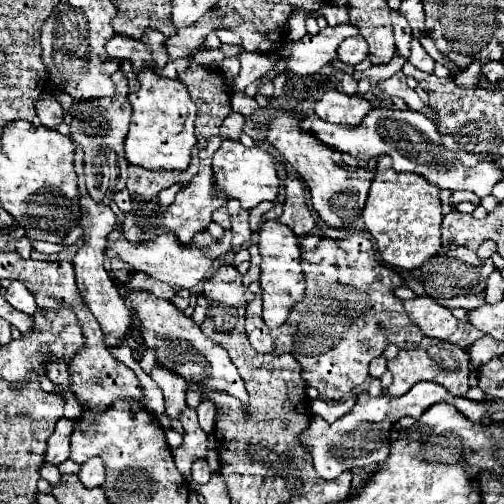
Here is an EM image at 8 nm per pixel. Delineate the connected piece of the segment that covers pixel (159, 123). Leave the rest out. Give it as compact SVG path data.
M152 68L140 70L138 80L140 80L140 90L128 94L128 100L132 104L132 122L124 142L126 160L146 170L158 170L158 168L186 170L190 164L192 146L196 144L196 134L194 134L196 106L186 86L178 80L170 80L156 74Z

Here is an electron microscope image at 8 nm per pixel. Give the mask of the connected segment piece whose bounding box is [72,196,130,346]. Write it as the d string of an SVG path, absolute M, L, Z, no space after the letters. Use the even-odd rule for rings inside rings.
M80 196L80 208L82 208L82 218L80 224L84 228L84 246L78 250L74 256L74 272L76 272L76 282L78 290L84 298L84 304L92 310L94 318L104 330L104 338L108 346L116 346L122 336L130 330L130 306L126 306L126 300L118 294L118 288L110 274L104 270L104 246L106 246L106 236L114 230L116 226L116 216L108 206L94 202L90 196Z

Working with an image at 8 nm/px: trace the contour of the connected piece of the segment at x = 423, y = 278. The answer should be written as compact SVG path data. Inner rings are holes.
M458 246L454 250L448 250L444 254L436 254L432 256L424 266L420 266L418 270L412 272L414 278L418 278L424 284L424 290L428 296L432 298L452 298L452 296L460 296L460 294L476 294L480 290L486 288L486 280L488 276L494 272L494 264L492 260L482 260L476 256L476 252L468 250L466 246Z

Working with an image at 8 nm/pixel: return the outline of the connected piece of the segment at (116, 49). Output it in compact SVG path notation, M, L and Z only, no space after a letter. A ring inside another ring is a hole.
M114 36L106 44L106 52L114 60L130 60L138 50L148 50L148 46L144 46L142 40L134 40L134 38L126 38L126 36Z

